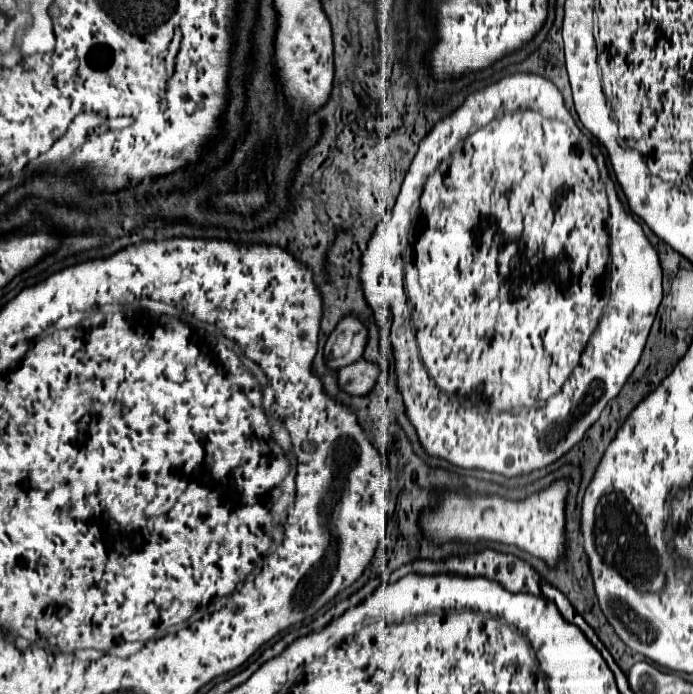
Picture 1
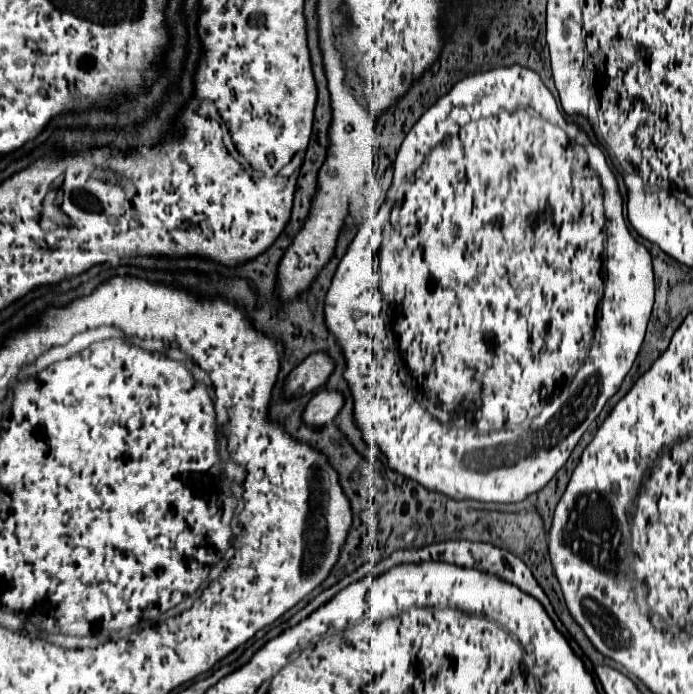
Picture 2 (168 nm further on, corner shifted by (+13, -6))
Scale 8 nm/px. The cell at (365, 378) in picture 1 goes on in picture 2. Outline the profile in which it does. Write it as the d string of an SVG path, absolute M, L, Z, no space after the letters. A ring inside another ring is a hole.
M321 388L309 400L303 418L307 424L323 426L323 424L331 422L339 414L341 408L343 408L343 394L337 390L331 392L329 388Z

